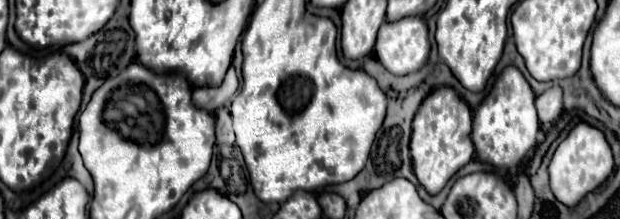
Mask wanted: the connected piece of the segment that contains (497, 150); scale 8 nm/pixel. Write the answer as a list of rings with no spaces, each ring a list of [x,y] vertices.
[[[506,66],[490,94],[474,110],[472,142],[476,148],[476,156],[482,162],[492,164],[496,168],[516,166],[526,156],[526,152],[536,144],[540,124],[534,108],[534,98],[536,96],[526,78],[522,76],[522,72],[516,66]]]

